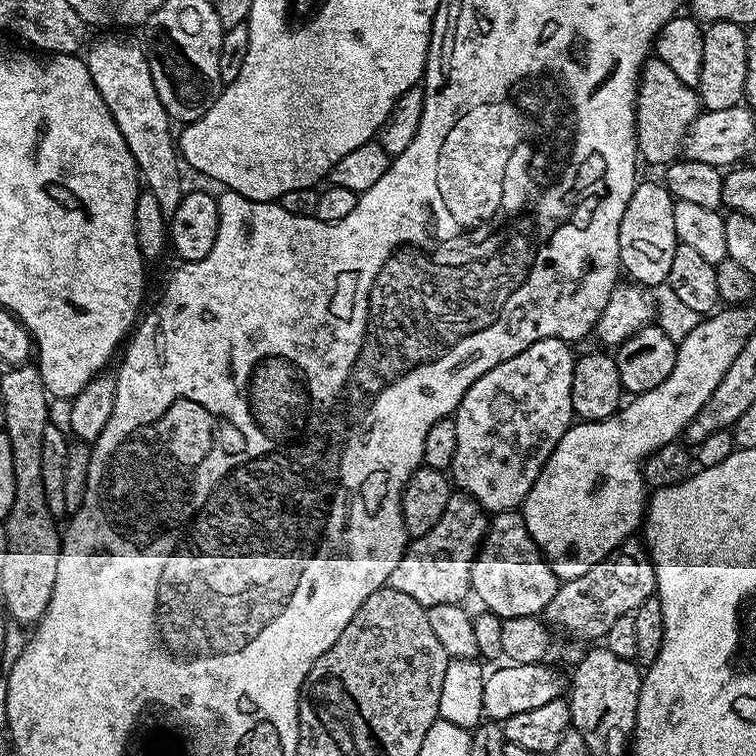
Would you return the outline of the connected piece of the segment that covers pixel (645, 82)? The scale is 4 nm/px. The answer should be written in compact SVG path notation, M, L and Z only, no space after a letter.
M652 58L643 65L638 76L638 103L634 108L634 127L638 152L652 164L667 165L677 159L686 139L688 129L692 127L702 105L698 92L691 84L683 84L659 58Z

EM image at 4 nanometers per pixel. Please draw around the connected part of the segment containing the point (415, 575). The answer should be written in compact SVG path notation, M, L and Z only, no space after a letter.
M467 494L449 495L446 510L425 531L429 532L409 543L398 566L394 566L394 574L390 574L387 587L410 594L414 602L426 609L443 604L464 604L469 599L472 587L472 563L489 523L489 517L477 500Z

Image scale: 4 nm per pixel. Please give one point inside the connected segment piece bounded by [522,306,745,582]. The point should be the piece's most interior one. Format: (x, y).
(589, 497)

